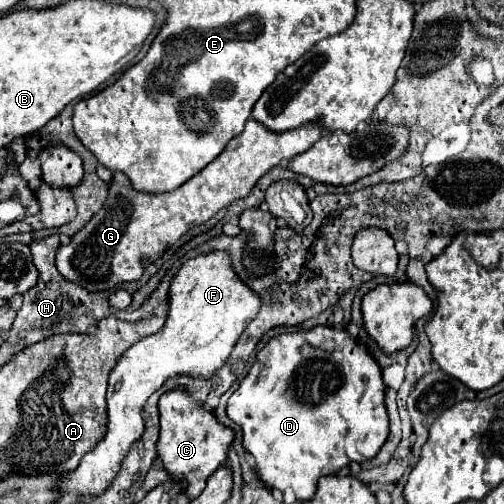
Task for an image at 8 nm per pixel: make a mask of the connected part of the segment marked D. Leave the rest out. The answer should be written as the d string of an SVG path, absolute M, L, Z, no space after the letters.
M317 325L311 331L277 335L259 351L253 367L249 369L245 379L239 383L237 391L227 401L227 417L241 427L241 431L243 431L243 447L255 457L255 473L257 473L257 479L263 483L263 487L269 489L269 491L281 491L283 495L291 493L293 499L297 499L297 501L309 501L317 491L319 477L333 475L333 473L341 471L343 467L347 467L353 461L361 463L361 461L367 461L367 459L371 459L371 457L375 457L379 453L381 445L387 441L387 435L389 435L389 421L387 421L387 413L385 413L383 395L385 395L385 385L383 385L383 379L381 379L381 367L369 355L369 351L365 347L359 347L347 335L347 331L343 331L343 329L337 331L333 327Z

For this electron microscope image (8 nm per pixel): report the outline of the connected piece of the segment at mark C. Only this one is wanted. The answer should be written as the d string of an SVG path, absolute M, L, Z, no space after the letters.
M185 389L167 391L159 399L159 441L157 441L157 459L173 481L183 481L183 495L195 499L205 489L207 477L223 465L227 459L227 449L233 441L233 431L219 425L215 415L201 405L195 405L187 397Z

